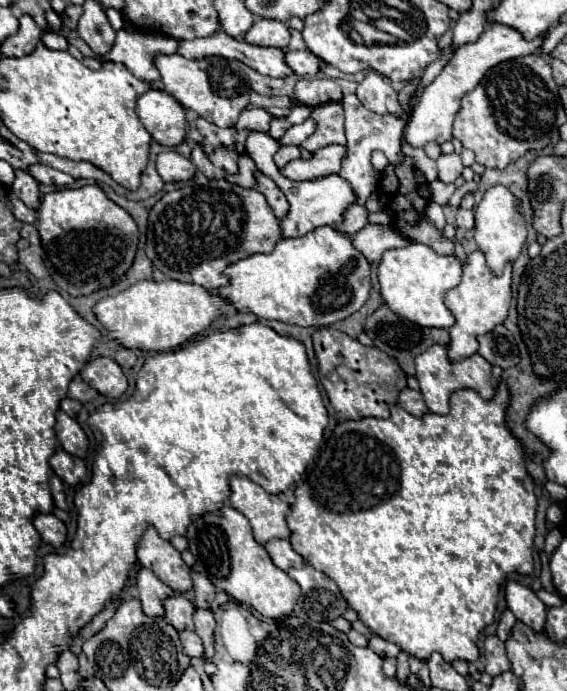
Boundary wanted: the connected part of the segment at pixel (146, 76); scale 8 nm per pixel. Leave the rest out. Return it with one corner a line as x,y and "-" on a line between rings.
74,29
70,31
67,38
70,45
75,46
85,57
92,57
98,61
104,59
104,62
114,61
114,63
122,63
126,65
138,79
150,83
152,87
156,87
154,83
160,81
160,73
158,69
154,67
154,55
156,53
176,53
178,51
178,43
174,37
168,37
168,35
160,35
160,33
142,33
142,31
134,31
134,29
120,29
118,35
116,35
116,43
112,47
112,51
106,53
106,55
95,54
85,41
78,35
78,32

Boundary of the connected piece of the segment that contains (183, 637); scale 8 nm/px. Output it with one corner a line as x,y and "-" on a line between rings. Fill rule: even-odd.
182,631
180,633
180,641
182,641
182,647
184,651
190,655
190,657
202,657
202,639
192,633
192,631

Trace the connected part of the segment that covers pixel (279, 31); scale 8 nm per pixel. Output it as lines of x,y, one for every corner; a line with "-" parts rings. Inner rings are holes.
258,19
250,27
250,31
244,35
244,41
250,45
260,45
260,47
286,49
290,43
290,29
286,23
280,23
280,21

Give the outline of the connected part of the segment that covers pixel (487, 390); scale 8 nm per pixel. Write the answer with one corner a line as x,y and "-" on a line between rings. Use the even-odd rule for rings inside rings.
434,343
428,347
424,353
416,357
416,379
420,383
420,391
424,395
424,401
432,413
446,415
448,413
448,399
454,391
460,389
472,389
476,391
482,399
492,399
494,389
492,389
492,365
478,353
472,357
460,359
460,361
448,361
448,351
444,345

